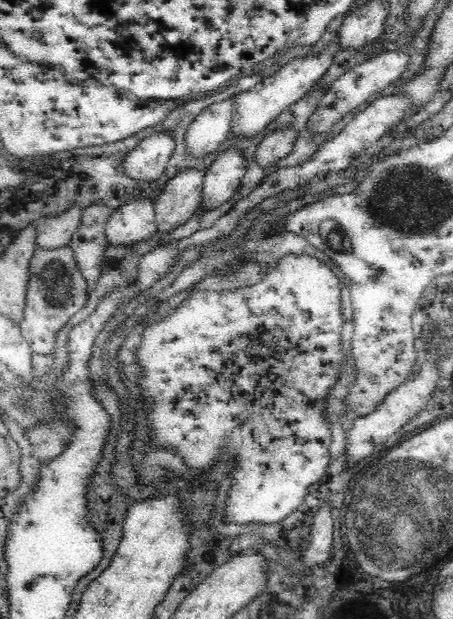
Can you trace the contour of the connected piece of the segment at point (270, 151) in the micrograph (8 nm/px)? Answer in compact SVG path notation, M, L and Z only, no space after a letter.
M285 126L279 128L277 131L267 135L261 145L258 145L256 150L256 159L259 162L259 166L271 166L279 159L283 159L286 155L291 153L293 149L293 143L297 139L297 132L293 130L293 126Z

